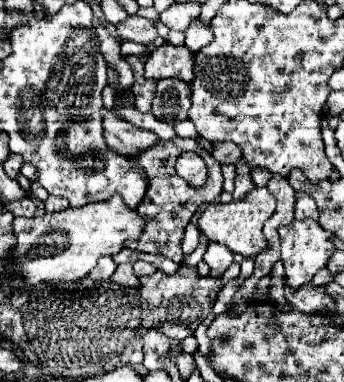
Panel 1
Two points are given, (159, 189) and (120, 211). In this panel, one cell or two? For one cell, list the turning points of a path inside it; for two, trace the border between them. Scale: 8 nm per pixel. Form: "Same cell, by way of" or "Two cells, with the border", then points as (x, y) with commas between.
Two cells, with the border (131, 244), (140, 239), (149, 221), (149, 217), (139, 213), (137, 209)

